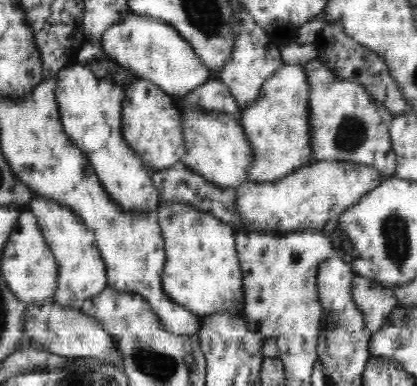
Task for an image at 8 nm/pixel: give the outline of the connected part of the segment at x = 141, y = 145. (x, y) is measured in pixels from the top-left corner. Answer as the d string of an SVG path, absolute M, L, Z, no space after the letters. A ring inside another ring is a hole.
M139 77L124 87L126 95L122 109L122 129L125 142L139 154L148 171L167 169L181 162L187 153L184 148L184 128L181 124L180 109L173 97L165 93L152 81Z

